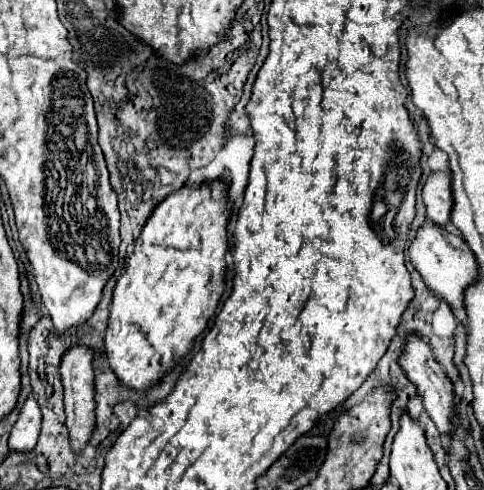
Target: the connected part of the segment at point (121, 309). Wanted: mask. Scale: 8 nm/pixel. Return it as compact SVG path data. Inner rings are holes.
M211 181L209 185L201 185L197 189L187 189L187 187L181 187L179 191L171 193L163 203L159 203L149 221L145 223L139 239L135 241L135 253L129 257L129 263L127 263L127 269L125 273L119 277L117 285L115 285L115 291L113 291L113 309L111 309L111 315L109 315L109 327L107 327L107 333L105 333L105 357L107 357L107 363L111 367L111 371L117 375L119 383L129 387L129 389L135 389L135 391L149 391L151 387L155 387L175 365L177 361L181 361L191 349L193 349L193 343L197 339L199 333L205 331L207 327L207 321L209 317L213 315L215 307L217 307L217 301L219 297L223 295L223 287L225 287L225 281L223 281L223 269L227 273L227 267L225 267L225 255L229 251L229 243L227 243L227 221L229 221L229 211L227 211L227 187L225 183L221 181Z

